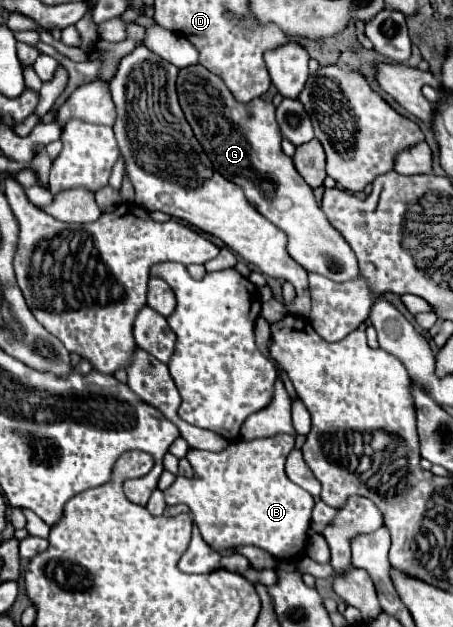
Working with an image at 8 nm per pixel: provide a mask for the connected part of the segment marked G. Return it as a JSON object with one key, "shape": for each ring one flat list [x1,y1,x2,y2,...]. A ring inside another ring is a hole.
{"shape":[[201,64,179,70,177,96,199,144,207,152,215,170,227,180,243,188,245,198,271,224,281,228,289,242,287,254,307,272,327,276,335,282,347,282,357,276,357,260,347,240,329,224,319,210,313,188,305,184,293,168,293,160,281,150,281,132,275,120,275,106,265,100,245,104,245,134,243,134,243,104,235,102,219,76,211,74]]}

